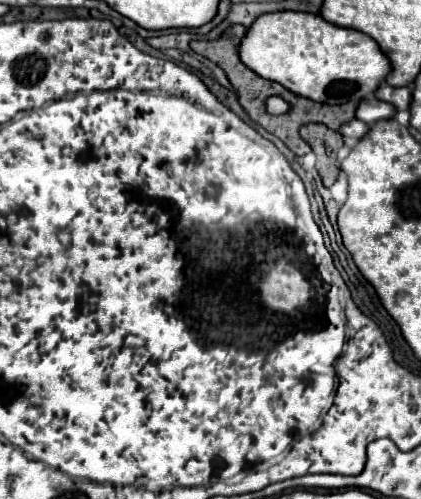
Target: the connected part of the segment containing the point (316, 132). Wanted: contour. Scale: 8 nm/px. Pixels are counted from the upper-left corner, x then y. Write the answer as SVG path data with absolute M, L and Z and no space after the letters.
M319 123L303 125L301 137L309 143L313 153L317 155L317 171L323 179L323 185L331 187L339 175L335 161L337 161L337 151L343 145L343 137L337 131L331 131L329 127L323 127Z

